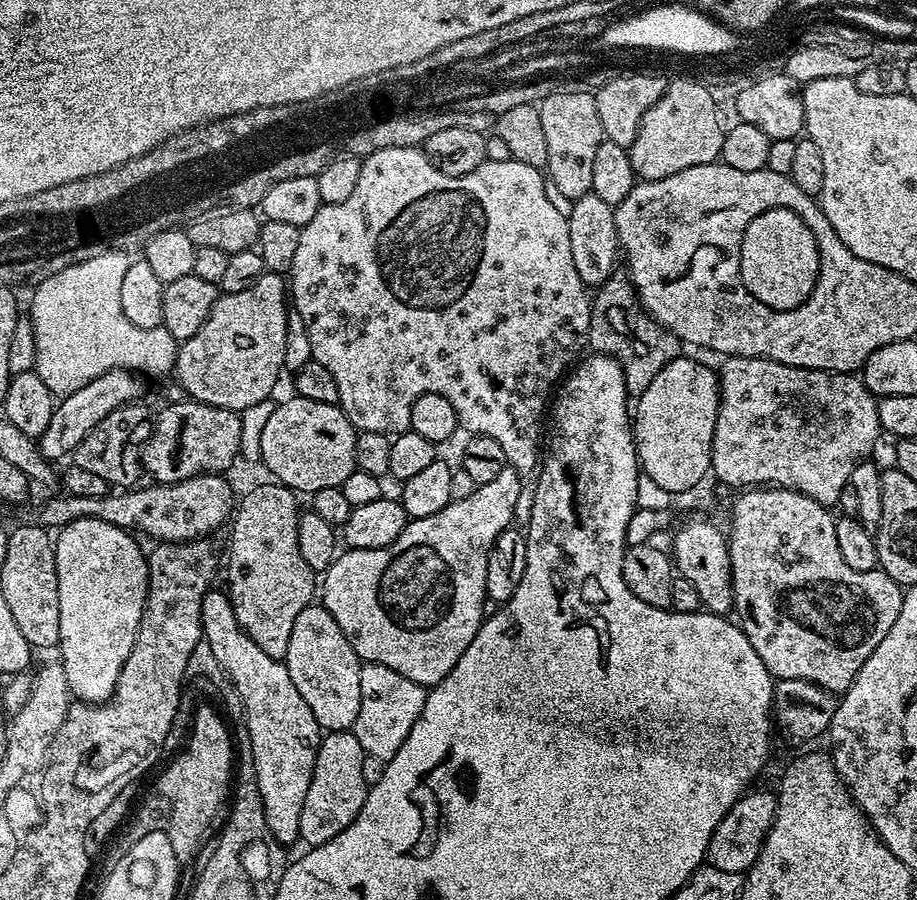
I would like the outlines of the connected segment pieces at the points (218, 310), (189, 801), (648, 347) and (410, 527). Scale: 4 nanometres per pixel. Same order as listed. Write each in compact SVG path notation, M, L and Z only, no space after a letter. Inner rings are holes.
M264 270L249 289L237 293L223 293L210 310L202 330L194 338L183 341L176 354L174 376L180 379L191 399L209 404L211 408L225 408L242 413L247 407L269 399L285 371L286 326L290 311L290 292L281 273Z
M204 704L196 712L196 721L192 724L192 737L184 748L184 753L160 776L159 795L170 802L170 818L166 829L170 838L170 847L174 849L174 858L182 866L196 856L224 795L229 795L234 780L234 736L224 725L224 720Z
M613 274L591 297L590 303L592 313L587 347L593 353L614 357L624 368L624 381L629 397L639 398L646 386L654 382L658 370L662 370L682 355L681 340L640 307L636 290L627 275Z
M506 467L498 478L477 486L466 498L452 499L438 514L409 519L402 534L390 546L378 550L348 548L337 555L322 576L322 603L334 614L334 622L342 626L342 634L350 638L350 646L354 646L363 663L390 666L402 678L425 686L442 682L454 670L458 658L466 654L466 646L474 642L486 619L486 558L498 534L513 523L521 483L522 478L515 470Z

